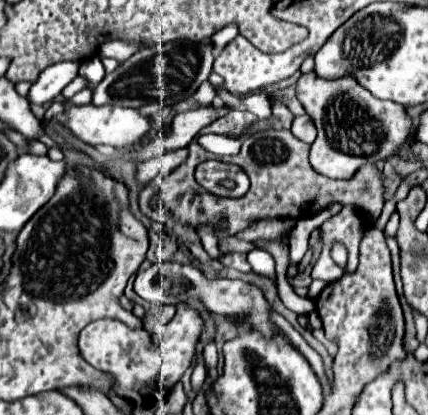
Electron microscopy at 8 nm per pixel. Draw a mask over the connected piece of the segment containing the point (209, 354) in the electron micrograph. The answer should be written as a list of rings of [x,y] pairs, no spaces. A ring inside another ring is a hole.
[[[210,340],[204,348],[203,356],[206,367],[206,379],[209,378],[209,369],[215,368],[218,363],[218,350],[214,340]]]

